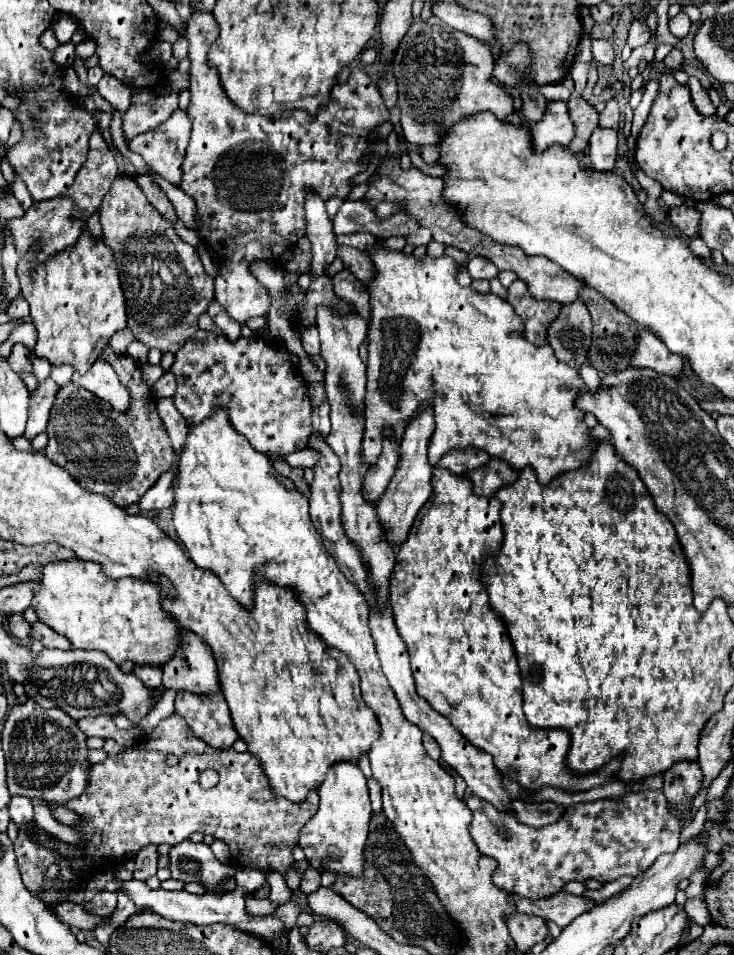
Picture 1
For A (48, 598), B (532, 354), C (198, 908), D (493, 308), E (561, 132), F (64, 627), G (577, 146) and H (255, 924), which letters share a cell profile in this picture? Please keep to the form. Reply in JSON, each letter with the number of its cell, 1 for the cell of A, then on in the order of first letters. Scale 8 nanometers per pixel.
{"A":1,"B":2,"C":3,"D":2,"E":4,"F":1,"G":5,"H":3}

